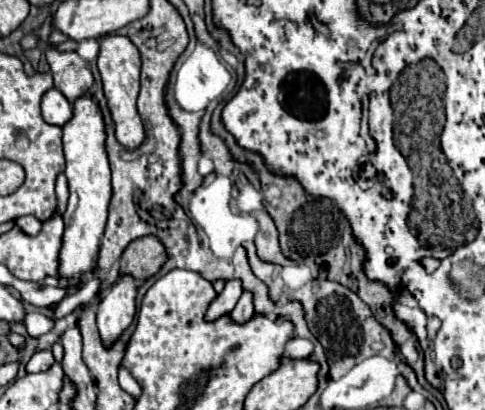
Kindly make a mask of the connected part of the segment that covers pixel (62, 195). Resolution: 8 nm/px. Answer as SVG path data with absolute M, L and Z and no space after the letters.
M62 173L56 179L56 195L58 195L58 213L62 215L66 211L66 201L68 201L68 183Z

